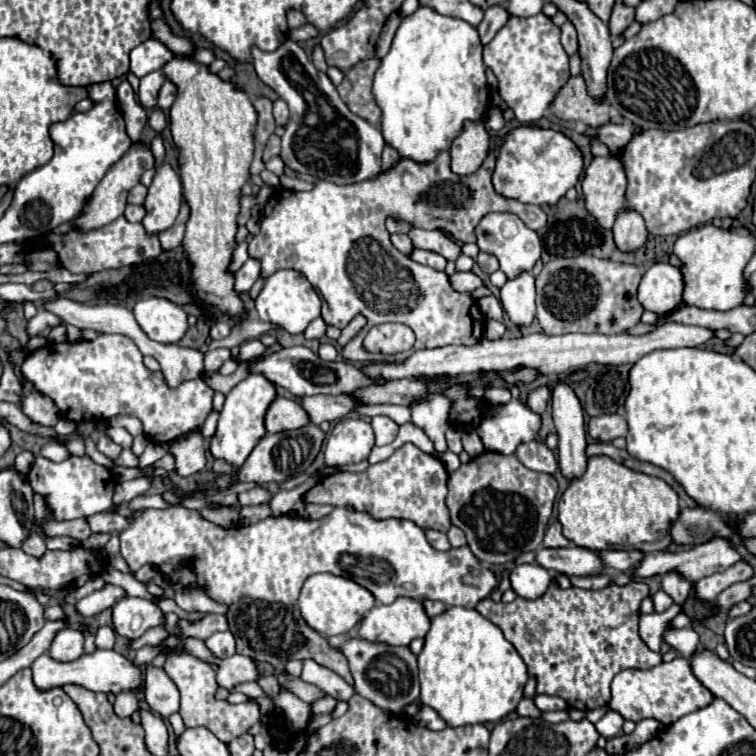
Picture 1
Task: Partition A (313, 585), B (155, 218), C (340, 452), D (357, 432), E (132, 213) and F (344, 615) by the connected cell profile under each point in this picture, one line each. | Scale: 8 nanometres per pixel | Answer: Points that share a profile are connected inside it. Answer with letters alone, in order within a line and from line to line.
A F
B
C D
E

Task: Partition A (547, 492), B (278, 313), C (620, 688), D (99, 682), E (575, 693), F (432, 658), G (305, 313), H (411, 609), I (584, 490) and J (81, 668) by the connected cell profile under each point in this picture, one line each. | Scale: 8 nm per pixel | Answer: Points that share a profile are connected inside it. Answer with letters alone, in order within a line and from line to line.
A
B G
C
D J
E
F
H
I

